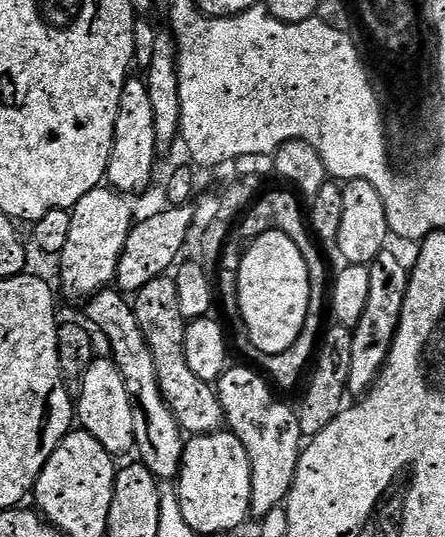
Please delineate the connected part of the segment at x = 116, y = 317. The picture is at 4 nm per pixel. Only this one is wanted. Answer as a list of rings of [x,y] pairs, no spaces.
[[[112,287],[105,288],[93,296],[85,307],[89,319],[87,322],[109,338],[112,346],[111,359],[126,383],[131,413],[134,415],[135,448],[137,453],[140,453],[139,460],[159,480],[173,480],[179,474],[186,441],[184,433],[180,430],[180,423],[174,418],[172,410],[161,395],[157,366],[154,365],[153,353],[146,344],[141,326],[138,325],[135,308],[119,290]]]

